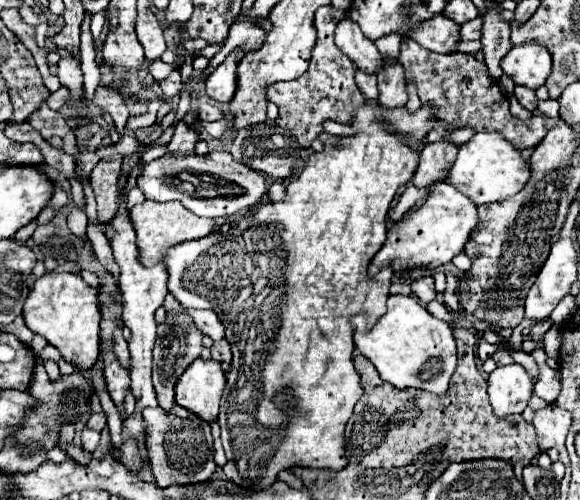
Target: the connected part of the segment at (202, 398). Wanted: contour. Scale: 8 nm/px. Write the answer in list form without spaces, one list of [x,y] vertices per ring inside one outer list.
[[[194,360],[176,386],[176,404],[204,422],[218,420],[218,406],[226,388],[226,376],[214,360]]]

